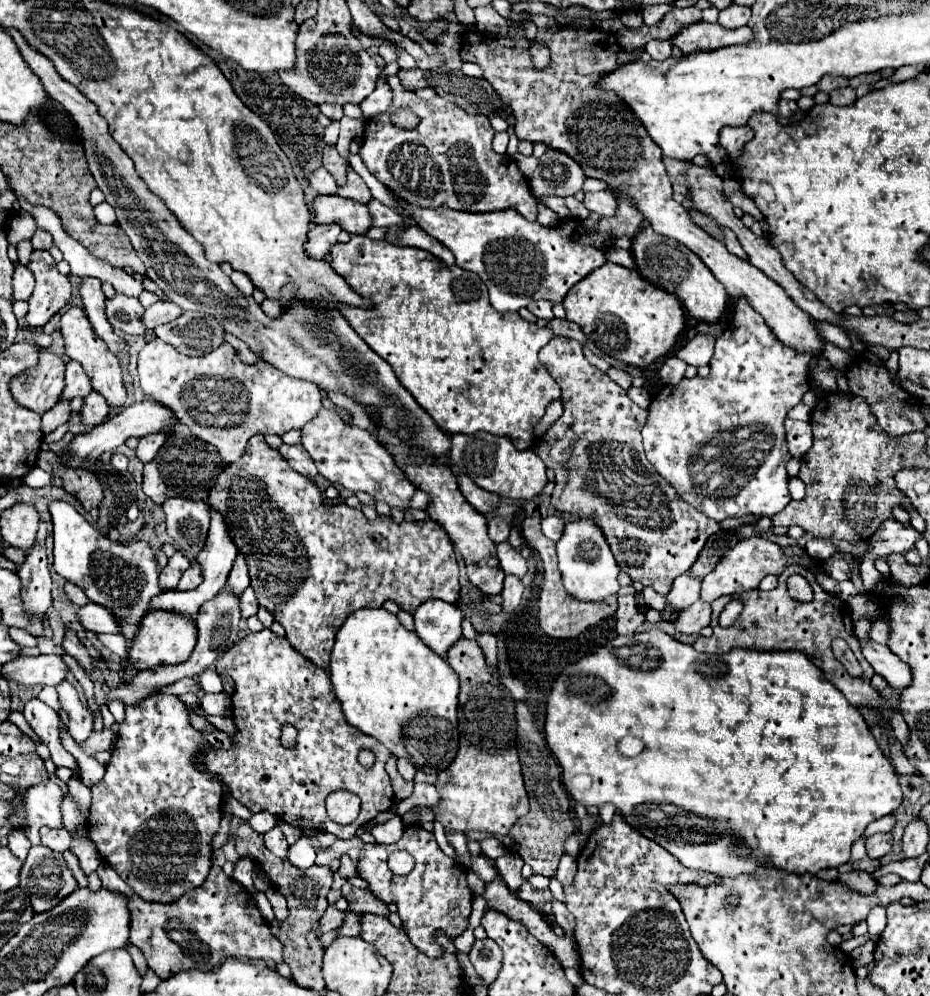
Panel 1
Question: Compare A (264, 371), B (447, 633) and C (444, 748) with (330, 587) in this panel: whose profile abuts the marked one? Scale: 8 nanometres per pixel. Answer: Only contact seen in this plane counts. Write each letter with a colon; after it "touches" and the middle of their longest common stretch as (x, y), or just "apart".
A: touches (246, 446)
B: touches (437, 598)
C: touches (341, 625)

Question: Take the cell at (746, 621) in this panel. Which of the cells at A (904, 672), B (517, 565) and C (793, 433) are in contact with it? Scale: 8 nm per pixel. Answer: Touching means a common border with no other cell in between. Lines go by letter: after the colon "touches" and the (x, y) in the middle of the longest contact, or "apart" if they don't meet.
A: touches (863, 655)
B: apart
C: apart

